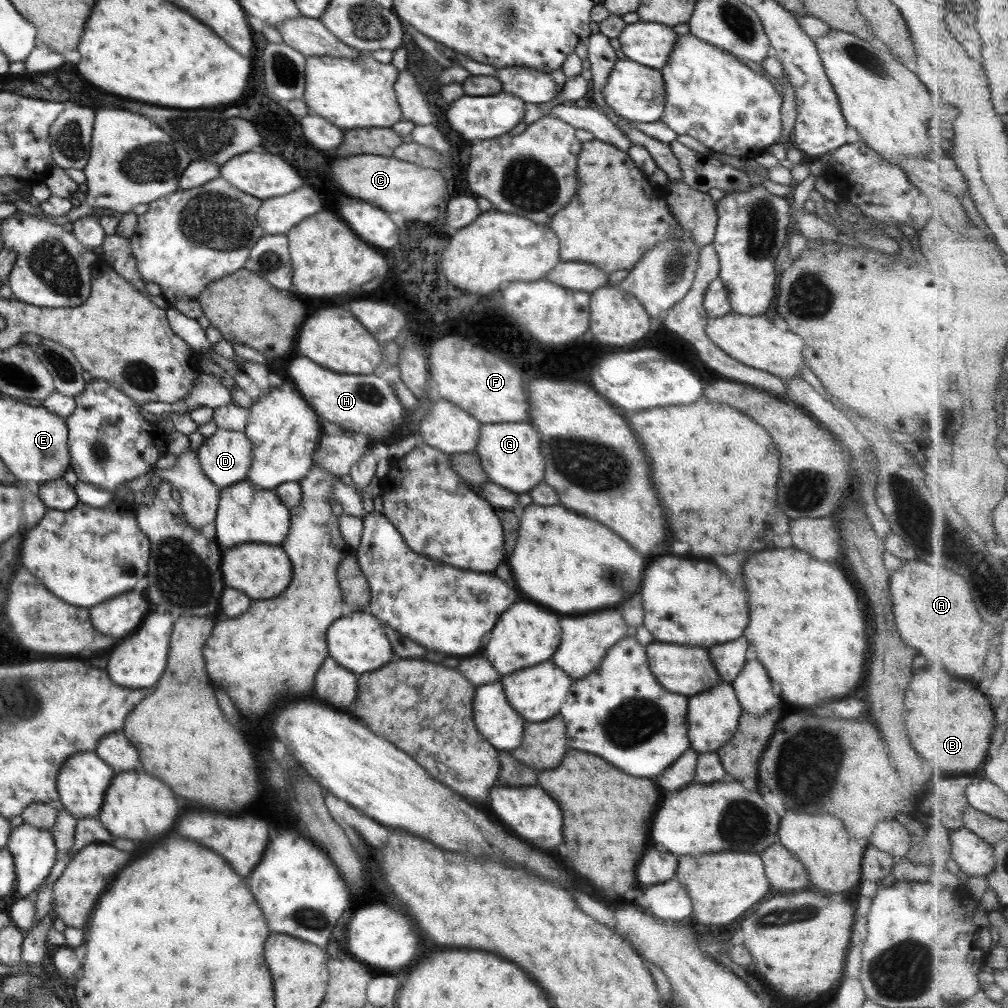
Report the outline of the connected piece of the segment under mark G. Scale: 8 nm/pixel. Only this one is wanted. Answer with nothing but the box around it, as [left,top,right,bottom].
[475,423,545,494]

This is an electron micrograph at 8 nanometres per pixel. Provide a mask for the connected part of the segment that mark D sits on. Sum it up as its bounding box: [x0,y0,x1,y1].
[196,427,252,488]

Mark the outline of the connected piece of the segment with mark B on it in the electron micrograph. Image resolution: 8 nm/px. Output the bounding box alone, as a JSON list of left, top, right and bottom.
[903,668,996,775]

